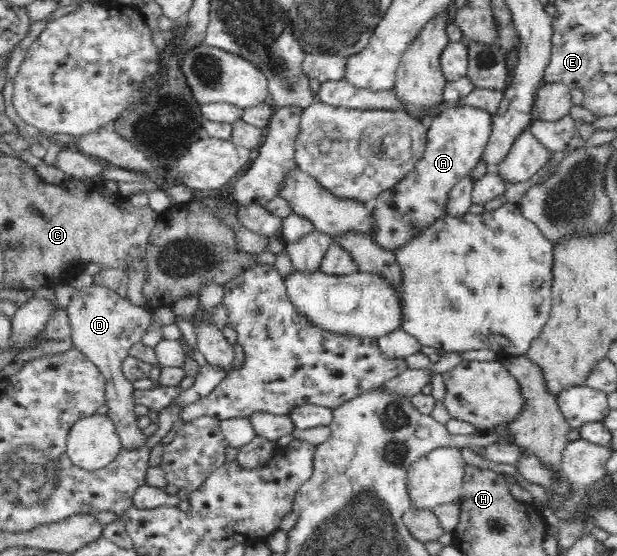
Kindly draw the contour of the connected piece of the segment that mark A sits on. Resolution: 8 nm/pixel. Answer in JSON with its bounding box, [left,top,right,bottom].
[369,105,492,252]

